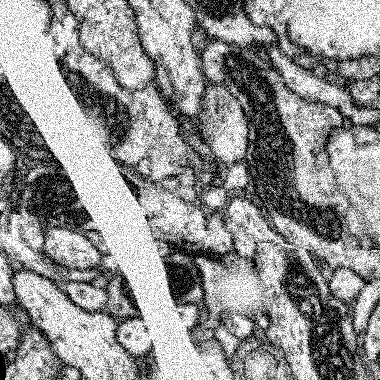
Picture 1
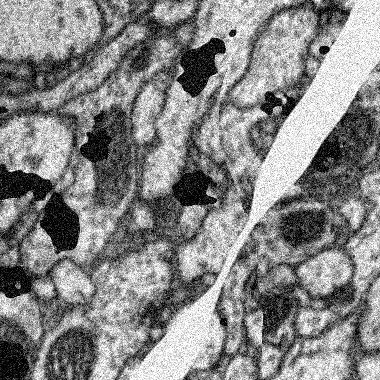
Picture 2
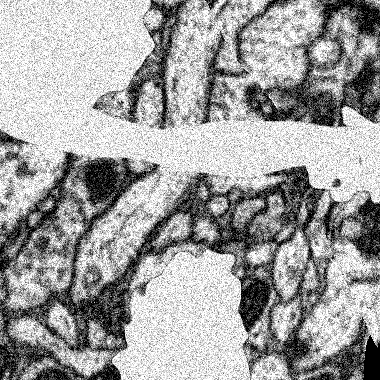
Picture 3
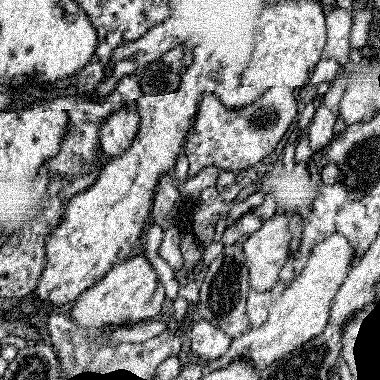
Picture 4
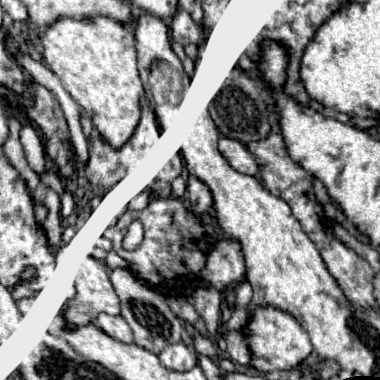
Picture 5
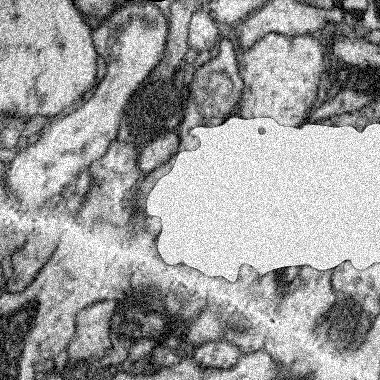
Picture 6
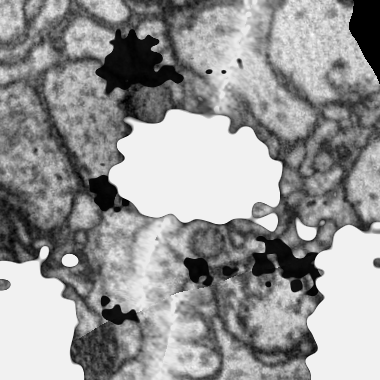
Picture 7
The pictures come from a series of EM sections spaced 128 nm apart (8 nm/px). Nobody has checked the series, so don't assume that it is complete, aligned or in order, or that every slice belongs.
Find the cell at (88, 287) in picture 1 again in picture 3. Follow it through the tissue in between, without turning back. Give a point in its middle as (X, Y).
(284, 320)

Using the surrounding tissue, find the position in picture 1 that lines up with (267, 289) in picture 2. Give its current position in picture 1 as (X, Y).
(170, 259)

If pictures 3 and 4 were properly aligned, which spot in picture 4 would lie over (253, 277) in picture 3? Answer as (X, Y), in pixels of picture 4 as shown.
(221, 255)

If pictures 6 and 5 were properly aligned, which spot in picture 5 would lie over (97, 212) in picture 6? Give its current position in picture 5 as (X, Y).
(300, 210)

